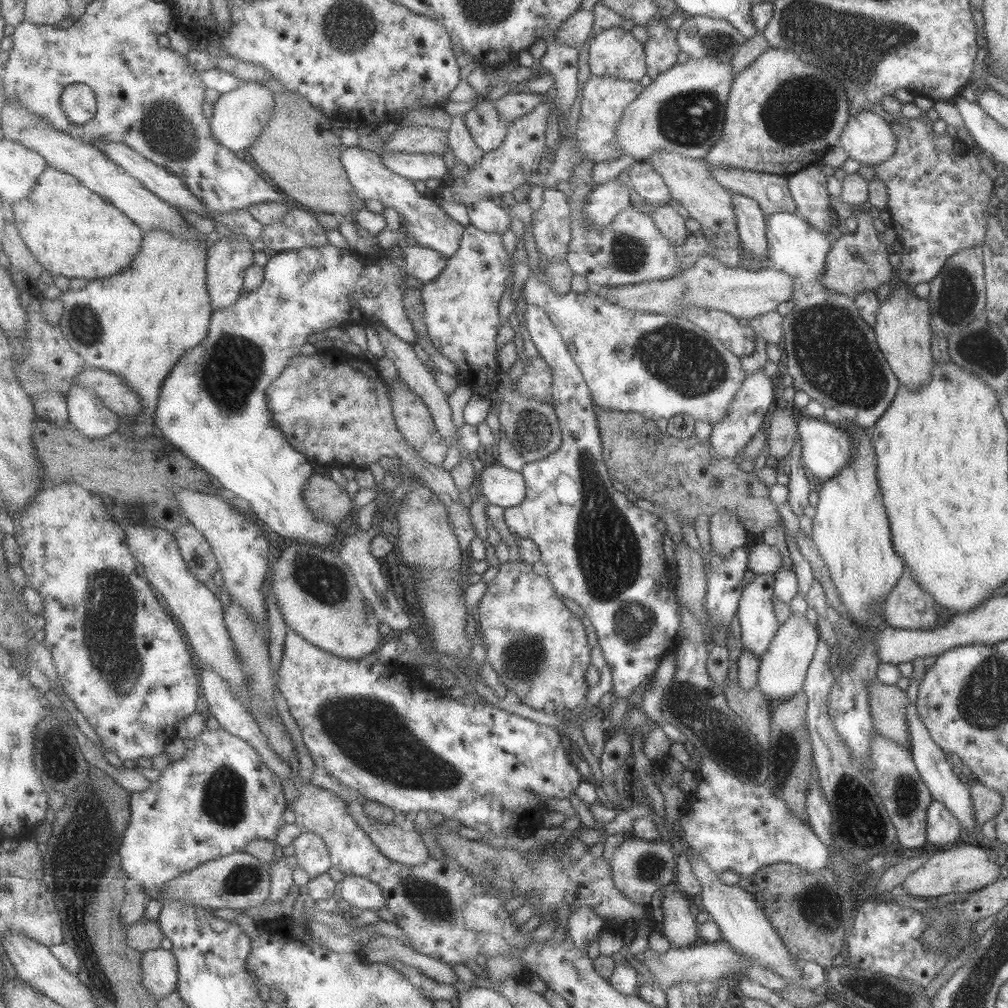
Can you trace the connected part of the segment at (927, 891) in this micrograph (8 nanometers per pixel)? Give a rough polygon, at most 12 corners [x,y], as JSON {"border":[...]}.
{"border":[[985,843],[936,851],[898,891],[967,895],[1002,876]]}

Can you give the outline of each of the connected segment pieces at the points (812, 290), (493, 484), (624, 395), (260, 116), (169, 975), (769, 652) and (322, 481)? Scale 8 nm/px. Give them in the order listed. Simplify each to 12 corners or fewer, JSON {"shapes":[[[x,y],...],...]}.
{"shapes":[[[766,217],[794,280],[793,386],[870,430],[901,384],[855,299],[820,281],[834,241]],[[500,462],[482,475],[488,502],[520,507],[528,498],[523,472]],[[525,286],[595,404],[715,425],[746,378],[685,317]],[[262,81],[222,94],[216,140],[244,155],[278,103]],[[173,949],[143,953],[144,983],[158,1001],[178,991]],[[792,614],[760,657],[767,699],[802,691],[819,629]],[[331,476],[310,478],[304,499],[337,525],[355,511],[350,492]]]}

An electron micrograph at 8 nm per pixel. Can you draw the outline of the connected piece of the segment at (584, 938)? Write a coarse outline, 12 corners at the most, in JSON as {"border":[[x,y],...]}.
{"border":[[590,906],[571,914],[568,931],[576,946],[588,950],[605,929]]}

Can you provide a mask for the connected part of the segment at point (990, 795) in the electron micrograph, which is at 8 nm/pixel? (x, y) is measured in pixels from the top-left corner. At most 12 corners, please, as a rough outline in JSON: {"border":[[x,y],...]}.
{"border":[[978,781],[969,784],[977,826],[1002,810],[1002,794]]}

